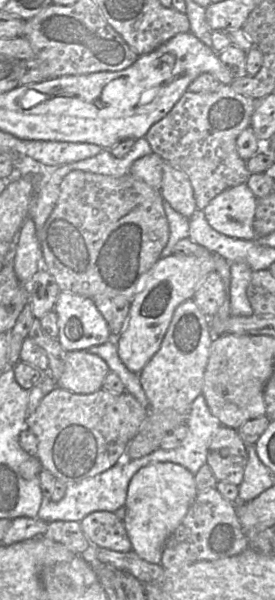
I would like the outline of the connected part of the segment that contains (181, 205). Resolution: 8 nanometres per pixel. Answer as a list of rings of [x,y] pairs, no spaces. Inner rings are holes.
[[[167,162],[161,166],[159,191],[165,203],[188,218],[197,210],[194,191],[188,176]]]

